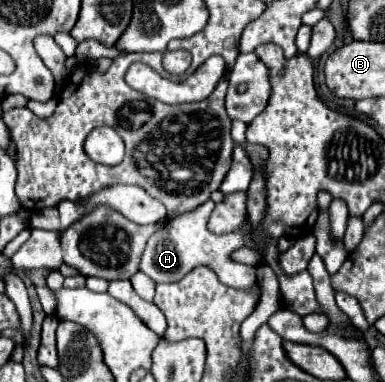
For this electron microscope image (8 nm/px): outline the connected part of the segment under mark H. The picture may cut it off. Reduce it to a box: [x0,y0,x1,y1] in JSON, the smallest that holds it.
[140,200,256,288]

